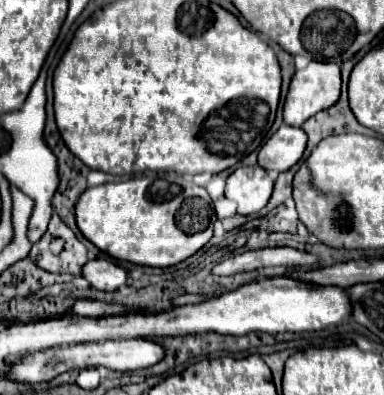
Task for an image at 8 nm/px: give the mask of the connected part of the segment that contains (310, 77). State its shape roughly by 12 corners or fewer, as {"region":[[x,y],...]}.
{"region":[[312,61],[292,77],[284,123],[302,125],[340,99],[339,65]]}

